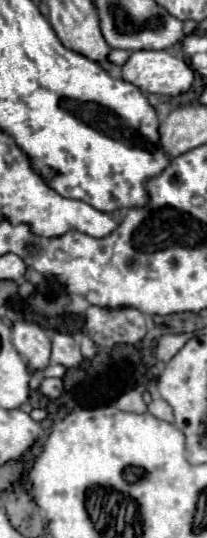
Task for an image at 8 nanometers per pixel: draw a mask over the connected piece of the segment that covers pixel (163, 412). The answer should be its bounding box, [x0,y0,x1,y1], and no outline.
[148,398,172,422]

